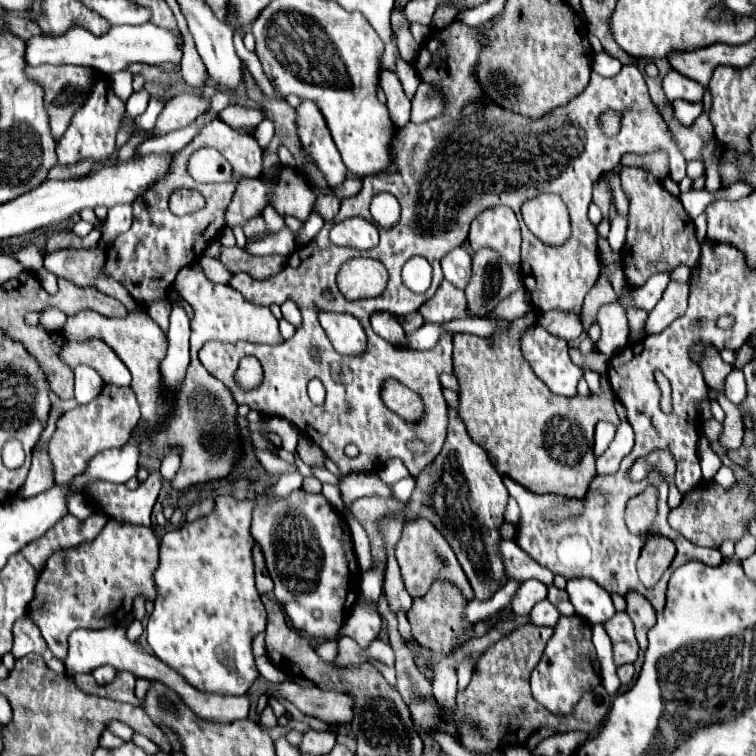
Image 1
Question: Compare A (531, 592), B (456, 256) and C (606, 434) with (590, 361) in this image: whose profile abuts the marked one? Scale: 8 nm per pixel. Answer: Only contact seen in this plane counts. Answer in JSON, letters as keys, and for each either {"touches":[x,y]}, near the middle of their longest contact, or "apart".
{"A":"apart","B":"apart","C":"apart"}

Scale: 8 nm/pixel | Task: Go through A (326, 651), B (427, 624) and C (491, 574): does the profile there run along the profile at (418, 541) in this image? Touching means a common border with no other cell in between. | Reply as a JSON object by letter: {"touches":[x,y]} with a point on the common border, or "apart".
{"A":"apart","B":{"touches":[450,583]},"C":{"touches":[446,541]}}

